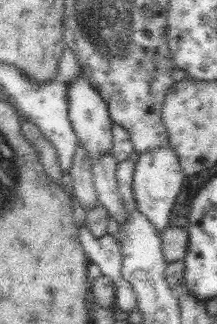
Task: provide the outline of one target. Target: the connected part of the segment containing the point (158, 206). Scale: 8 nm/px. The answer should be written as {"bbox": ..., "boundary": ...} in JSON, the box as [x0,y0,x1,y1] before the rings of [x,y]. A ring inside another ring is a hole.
{"bbox":[132,145,185,232],"boundary":[[[168,145],[140,153],[138,162],[135,163],[132,191],[136,197],[138,209],[160,232],[164,232],[164,229],[170,226],[168,224],[170,212],[176,204],[185,175],[176,151]]]}

